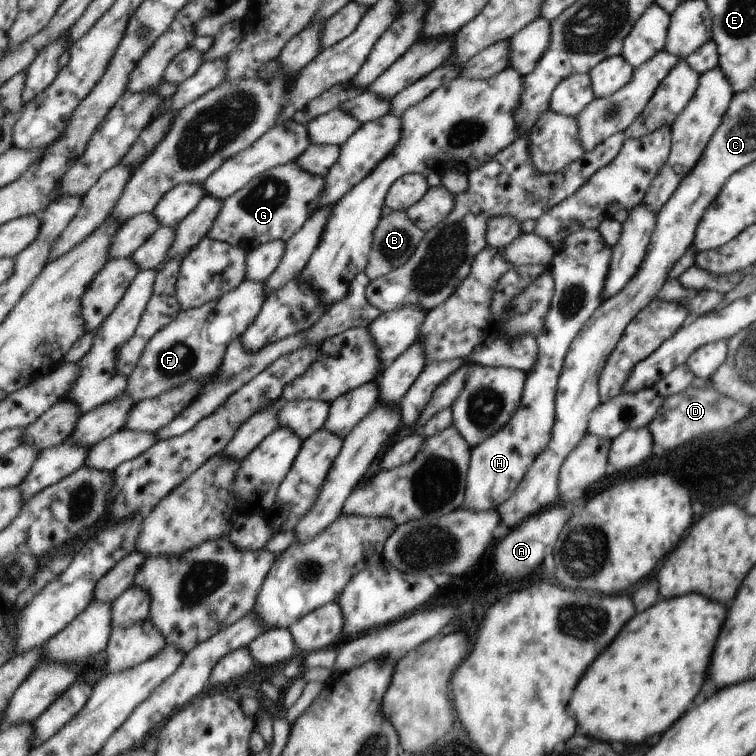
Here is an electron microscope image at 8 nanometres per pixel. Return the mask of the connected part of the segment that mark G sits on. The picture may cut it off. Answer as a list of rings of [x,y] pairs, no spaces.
[[[295,162],[270,168],[249,180],[243,188],[239,188],[223,199],[223,210],[219,214],[219,218],[215,220],[208,236],[231,246],[239,246],[246,252],[273,240],[287,242],[319,208],[319,200],[322,199],[323,180],[325,180],[324,176],[315,176],[315,174],[305,172]]]

